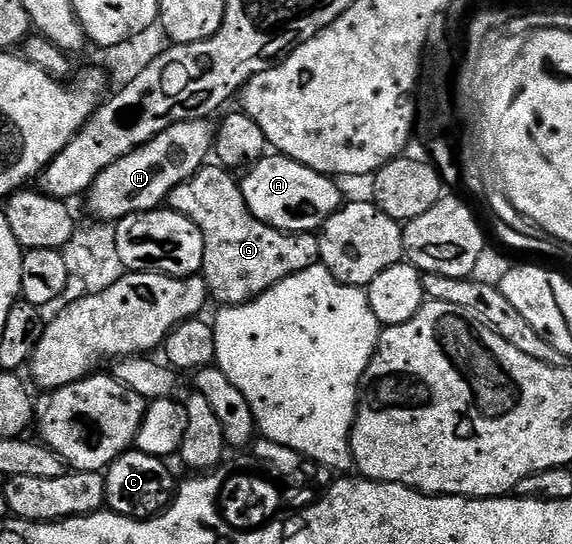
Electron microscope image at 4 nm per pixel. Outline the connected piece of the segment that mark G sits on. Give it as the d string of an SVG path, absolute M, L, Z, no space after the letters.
M204 166L198 170L198 172L191 178L187 178L185 182L181 185L175 186L173 190L171 190L167 204L168 207L172 208L174 212L178 212L179 214L183 214L187 218L191 218L191 222L195 222L195 226L199 226L199 230L203 234L203 242L205 243L205 261L203 262L203 266L201 267L201 272L205 278L205 285L209 287L209 295L212 297L214 301L218 300L218 305L228 306L230 304L246 304L249 300L254 300L256 296L259 294L263 294L267 289L271 286L275 286L279 282L283 282L283 278L287 278L291 274L295 274L296 272L302 272L303 270L307 270L311 266L315 266L318 264L321 258L321 251L319 250L319 239L312 232L281 232L278 228L272 228L271 226L267 226L263 222L259 222L259 218L255 218L251 214L251 210L247 206L247 202L243 198L243 194L241 193L240 183L235 179L233 180L234 173L232 171L226 170L220 166Z

